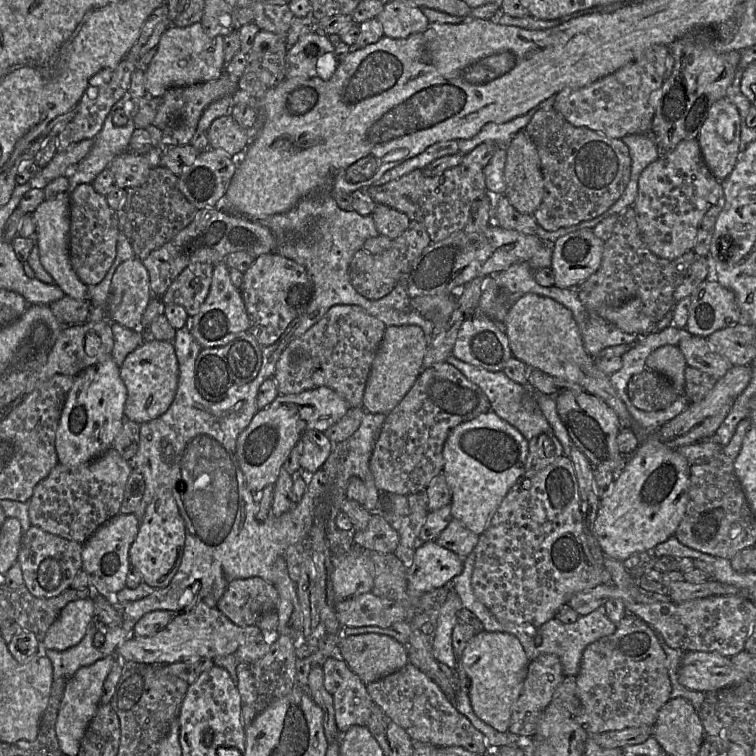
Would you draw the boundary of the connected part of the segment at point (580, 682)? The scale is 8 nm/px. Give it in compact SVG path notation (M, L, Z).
M625 614L611 635L584 649L575 682L576 696L586 715L588 734L653 726L671 693L666 654L658 636L649 625L632 614Z

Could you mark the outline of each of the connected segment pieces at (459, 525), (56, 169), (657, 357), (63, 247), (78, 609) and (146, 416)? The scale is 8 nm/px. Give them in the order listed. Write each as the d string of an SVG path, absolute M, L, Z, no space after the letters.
M452 519L435 542L465 558L474 550L478 539L479 535L469 530L462 522Z
M84 139L70 145L66 150L56 153L52 160L43 168L39 168L36 175L27 183L31 188L42 188L52 180L67 176L69 172L89 153L95 139Z
M665 345L652 352L645 361L647 369L666 376L680 396L685 396L684 371L688 366L677 346Z
M62 192L52 199L45 199L31 214L35 223L34 241L39 251L39 259L44 269L51 275L54 284L65 295L76 299L87 298L87 288L74 272L69 255L69 231L70 231L70 193Z
M92 598L68 603L41 639L42 649L64 651L77 645L94 619Z
M147 339L127 355L120 366L120 377L127 389L124 420L142 424L161 416L173 402L178 387L179 365L173 343Z

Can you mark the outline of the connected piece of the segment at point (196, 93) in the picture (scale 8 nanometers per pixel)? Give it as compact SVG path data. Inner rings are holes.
M227 72L215 80L206 83L169 88L161 98L161 104L153 122L147 126L153 146L161 149L189 144L197 131L197 126L204 110L213 102L232 96L238 89L238 80Z

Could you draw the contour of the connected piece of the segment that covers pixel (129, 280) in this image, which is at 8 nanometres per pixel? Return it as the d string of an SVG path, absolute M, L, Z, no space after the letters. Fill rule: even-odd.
M132 258L121 263L115 270L111 281L110 296L106 310L91 307L88 320L91 322L109 320L124 328L139 330L143 313L152 297L154 296L150 289L149 274L146 267L139 258Z

